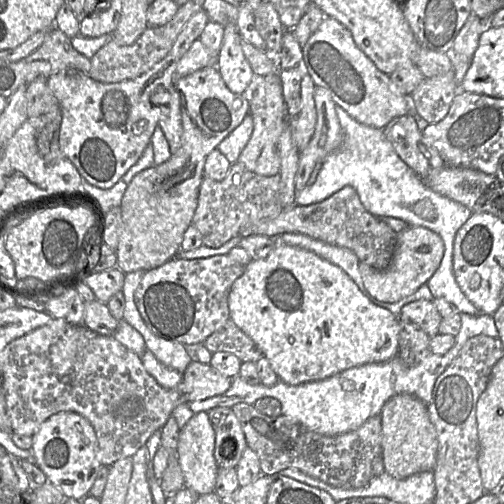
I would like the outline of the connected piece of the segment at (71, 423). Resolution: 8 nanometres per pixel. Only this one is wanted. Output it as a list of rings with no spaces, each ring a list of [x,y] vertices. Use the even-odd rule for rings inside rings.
[[[59,412],[43,422],[32,439],[34,464],[43,471],[47,481],[58,487],[66,498],[86,498],[103,466],[100,462],[98,440],[91,423],[75,412]]]

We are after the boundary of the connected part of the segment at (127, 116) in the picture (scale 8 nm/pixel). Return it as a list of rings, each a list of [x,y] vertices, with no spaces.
[[[200,9],[195,14],[193,14],[185,24],[183,29],[181,30],[181,32],[178,34],[177,38],[175,39],[167,55],[162,60],[160,60],[155,65],[153,65],[149,70],[147,70],[146,72],[142,73],[141,75],[133,79],[124,80],[115,83],[103,83],[92,79],[91,77],[88,76],[87,73],[78,70],[63,70],[47,78],[48,87],[50,88],[56,99],[58,100],[59,107],[62,113],[62,120],[59,130],[59,134],[60,134],[59,144],[60,144],[61,152],[76,167],[79,174],[88,183],[101,189],[109,189],[113,187],[119,180],[121,180],[124,174],[139,160],[147,145],[151,143],[152,134],[154,132],[155,127],[158,125],[158,108],[157,106],[151,103],[150,97],[158,86],[163,86],[165,87],[165,89],[170,86],[174,86],[174,72],[179,60],[184,55],[184,53],[189,49],[193,41],[195,39],[199,39],[199,36],[202,30],[204,29],[205,25],[208,23],[208,21],[210,20],[203,9]]]

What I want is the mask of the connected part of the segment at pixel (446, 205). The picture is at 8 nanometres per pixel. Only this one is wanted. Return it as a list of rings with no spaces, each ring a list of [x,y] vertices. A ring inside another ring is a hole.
[[[335,105],[335,111],[343,131],[340,148],[329,154],[312,186],[296,191],[295,203],[308,206],[331,197],[346,186],[353,187],[365,207],[372,215],[392,217],[405,221],[409,226],[427,228],[439,236],[445,244],[444,257],[435,274],[427,282],[434,298],[444,298],[455,305],[459,313],[480,314],[477,308],[461,291],[453,271],[454,241],[458,230],[471,217],[473,212],[466,206],[442,196],[432,190],[395,152],[382,129],[361,124],[353,119],[342,107]],[[430,200],[436,216],[427,216],[425,207],[416,208],[418,202]]]

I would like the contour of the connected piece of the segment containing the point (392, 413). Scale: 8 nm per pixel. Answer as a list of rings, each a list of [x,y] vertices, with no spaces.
[[[401,393],[392,396],[382,407],[382,458],[387,473],[397,479],[432,471],[436,465],[438,439],[429,418],[427,405],[419,398]]]

